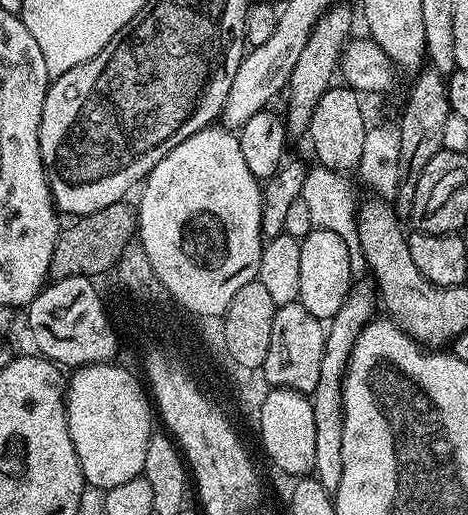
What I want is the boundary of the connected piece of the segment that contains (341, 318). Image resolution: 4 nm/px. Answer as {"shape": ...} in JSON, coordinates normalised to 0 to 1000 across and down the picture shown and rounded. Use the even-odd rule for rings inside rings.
{"shape":[[[761,548],[741,571],[741,583],[720,600],[720,608],[699,635],[694,685],[686,693],[686,734],[665,775],[669,817],[677,823],[677,895],[669,928],[714,957],[729,942],[729,918],[737,918],[737,893],[729,882],[729,833],[733,831],[733,736],[741,730],[741,703],[754,685],[754,670],[780,639],[780,631],[803,617],[806,567],[791,548]],[[803,596],[803,604],[801,604]]]}

